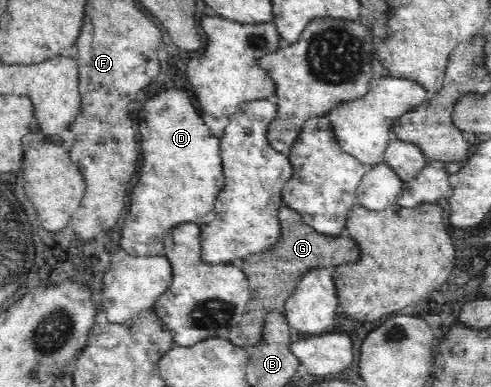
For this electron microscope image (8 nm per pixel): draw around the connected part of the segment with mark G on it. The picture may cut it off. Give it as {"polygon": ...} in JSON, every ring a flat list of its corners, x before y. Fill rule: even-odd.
{"polygon":[[289,207,279,209,281,219,281,239,267,251,261,254,248,255,242,260,242,271,248,279,252,297,246,305,242,320,232,327,229,341,235,346,247,348,259,344,264,330,266,315,272,311,284,311,284,304,295,291,301,277,309,270,318,268,333,268,343,263,355,263,359,259,359,245,353,239,319,234,309,224,303,222,297,211]]}

